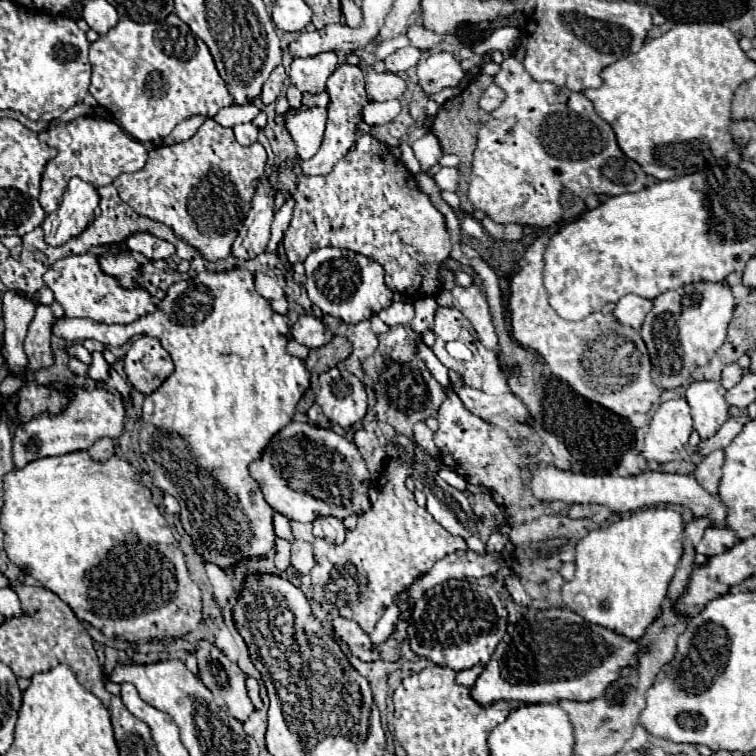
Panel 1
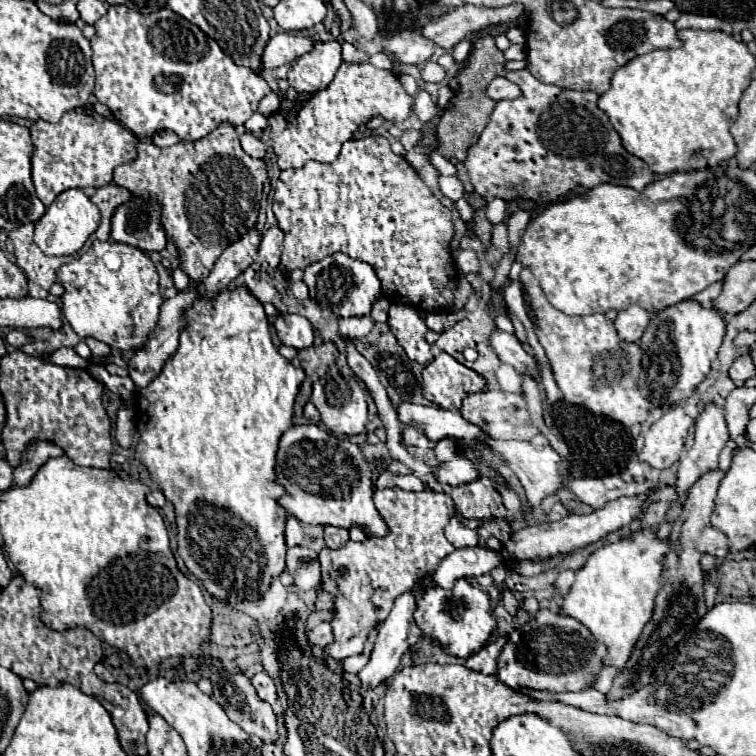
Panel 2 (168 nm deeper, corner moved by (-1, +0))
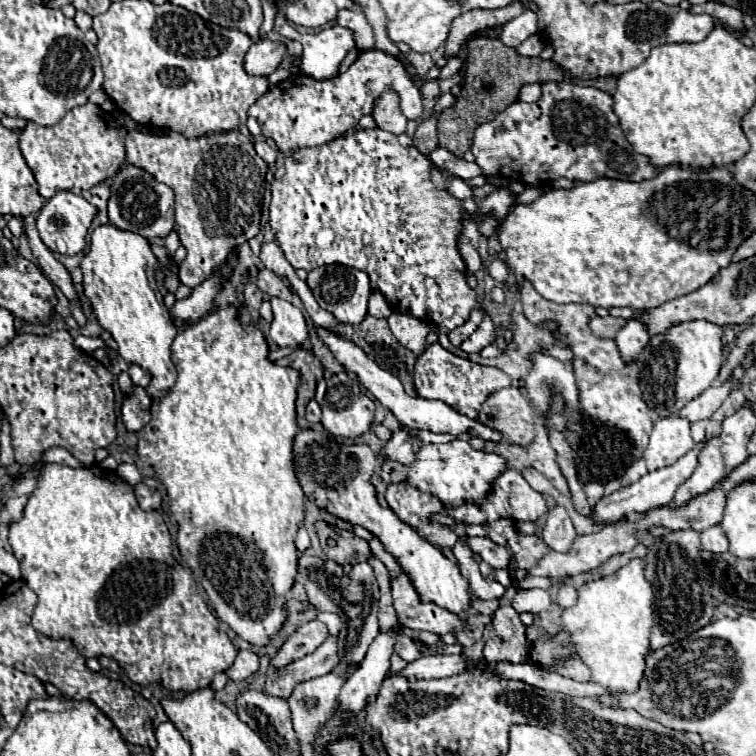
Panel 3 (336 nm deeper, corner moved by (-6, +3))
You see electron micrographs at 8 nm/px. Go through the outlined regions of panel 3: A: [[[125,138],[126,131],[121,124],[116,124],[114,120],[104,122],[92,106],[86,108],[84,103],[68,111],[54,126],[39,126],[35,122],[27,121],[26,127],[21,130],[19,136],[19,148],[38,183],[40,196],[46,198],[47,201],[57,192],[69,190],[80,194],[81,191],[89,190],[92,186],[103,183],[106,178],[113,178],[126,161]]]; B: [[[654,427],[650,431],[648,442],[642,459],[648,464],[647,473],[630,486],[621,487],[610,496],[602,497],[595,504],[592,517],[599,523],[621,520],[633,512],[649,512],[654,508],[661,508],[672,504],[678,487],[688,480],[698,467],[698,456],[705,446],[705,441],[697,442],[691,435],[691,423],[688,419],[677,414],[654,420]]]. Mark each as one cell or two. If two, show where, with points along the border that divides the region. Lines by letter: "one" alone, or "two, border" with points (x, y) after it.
A: one
B: two, border (695, 443), (673, 463), (647, 471)

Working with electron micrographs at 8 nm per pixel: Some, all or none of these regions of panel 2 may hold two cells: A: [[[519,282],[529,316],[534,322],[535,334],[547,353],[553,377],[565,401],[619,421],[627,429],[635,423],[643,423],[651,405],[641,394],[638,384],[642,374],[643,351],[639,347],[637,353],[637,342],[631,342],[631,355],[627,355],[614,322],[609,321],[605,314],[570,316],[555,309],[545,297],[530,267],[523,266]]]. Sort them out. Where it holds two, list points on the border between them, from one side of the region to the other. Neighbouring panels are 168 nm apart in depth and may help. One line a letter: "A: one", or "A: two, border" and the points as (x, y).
A: one

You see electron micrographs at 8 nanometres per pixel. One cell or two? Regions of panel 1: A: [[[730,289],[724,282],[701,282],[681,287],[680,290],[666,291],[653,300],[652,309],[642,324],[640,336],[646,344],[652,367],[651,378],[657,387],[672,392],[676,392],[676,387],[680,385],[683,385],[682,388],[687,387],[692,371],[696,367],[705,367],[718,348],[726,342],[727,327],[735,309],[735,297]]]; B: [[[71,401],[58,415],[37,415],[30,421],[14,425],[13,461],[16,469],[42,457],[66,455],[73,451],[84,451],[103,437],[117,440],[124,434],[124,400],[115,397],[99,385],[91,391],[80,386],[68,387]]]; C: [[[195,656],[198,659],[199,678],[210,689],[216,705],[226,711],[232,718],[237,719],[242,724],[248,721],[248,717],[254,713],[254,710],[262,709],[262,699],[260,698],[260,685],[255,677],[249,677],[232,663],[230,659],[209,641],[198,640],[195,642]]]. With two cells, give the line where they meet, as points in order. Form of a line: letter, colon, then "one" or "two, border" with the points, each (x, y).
A: one
B: one
C: two, border (247, 676), (244, 683), (247, 695), (255, 709)

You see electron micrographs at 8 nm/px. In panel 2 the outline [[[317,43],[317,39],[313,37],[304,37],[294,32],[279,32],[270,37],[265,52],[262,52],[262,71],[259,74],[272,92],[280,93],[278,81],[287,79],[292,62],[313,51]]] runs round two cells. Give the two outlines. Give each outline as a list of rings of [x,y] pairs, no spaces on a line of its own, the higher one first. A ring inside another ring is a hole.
[[[279,32],[270,37],[266,43],[265,52],[262,52],[262,69],[273,69],[280,65],[291,64],[302,55],[313,51],[317,39],[294,32]]]
[[[292,63],[286,64],[286,65],[280,65],[279,67],[274,67],[273,69],[262,69],[262,71],[259,72],[261,75],[261,78],[264,79],[266,83],[268,83],[269,87],[271,88],[272,92],[275,92],[276,94],[279,94],[279,87],[278,87],[278,81],[280,79],[287,79],[287,74],[290,71],[292,67]]]

